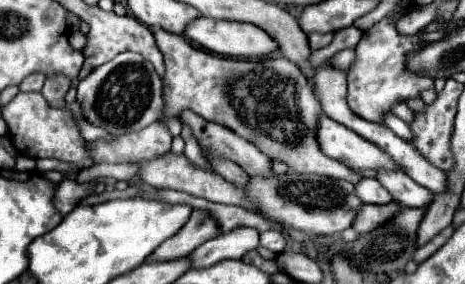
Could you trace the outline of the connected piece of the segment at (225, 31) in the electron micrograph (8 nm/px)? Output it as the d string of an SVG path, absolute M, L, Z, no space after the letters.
M200 17L186 27L184 35L188 39L196 41L206 51L226 55L226 57L256 59L256 57L270 55L278 49L278 43L270 35L266 35L262 29L258 29L256 25L250 25L250 23L240 23L240 21L222 21L222 19L212 19L212 17Z

